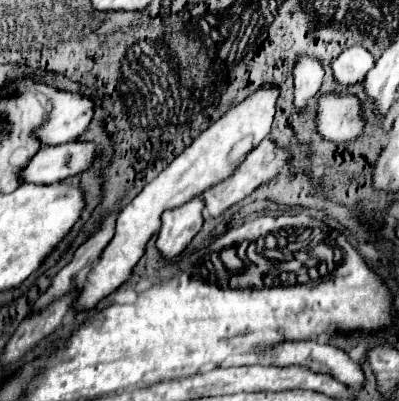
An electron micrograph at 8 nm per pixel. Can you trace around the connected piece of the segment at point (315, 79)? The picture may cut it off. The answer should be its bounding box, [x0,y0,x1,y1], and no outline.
[292,55,324,109]

